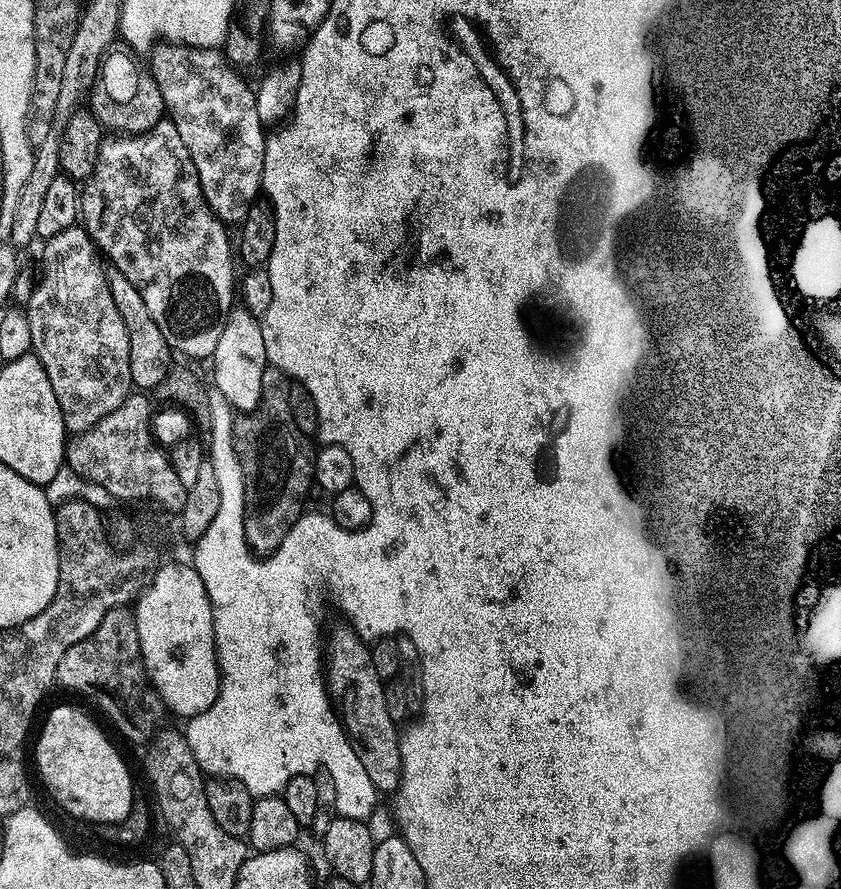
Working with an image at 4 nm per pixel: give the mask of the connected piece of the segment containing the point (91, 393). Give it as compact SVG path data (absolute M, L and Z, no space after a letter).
M82 226L67 228L43 241L42 247L40 276L44 280L33 286L26 307L31 355L38 358L54 386L65 429L79 434L102 422L133 391L129 338L88 231Z

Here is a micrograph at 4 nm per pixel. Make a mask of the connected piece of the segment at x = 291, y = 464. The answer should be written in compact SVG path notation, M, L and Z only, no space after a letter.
M272 371L264 378L265 402L260 411L252 419L245 414L237 415L233 422L234 454L238 454L244 479L242 536L256 554L267 554L277 548L289 524L305 511L304 499L308 496L308 487L311 489L314 484L314 456L288 417L282 394L284 381Z

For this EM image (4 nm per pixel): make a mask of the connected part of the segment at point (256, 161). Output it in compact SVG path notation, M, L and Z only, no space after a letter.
M169 45L150 63L150 71L158 90L164 99L167 119L174 122L178 135L189 151L198 174L204 201L213 215L225 225L239 225L248 217L248 210L257 203L262 192L260 179L264 169L264 150L266 147L266 124L260 120L258 102L253 85L248 85L225 59L223 51L214 48L190 48Z

